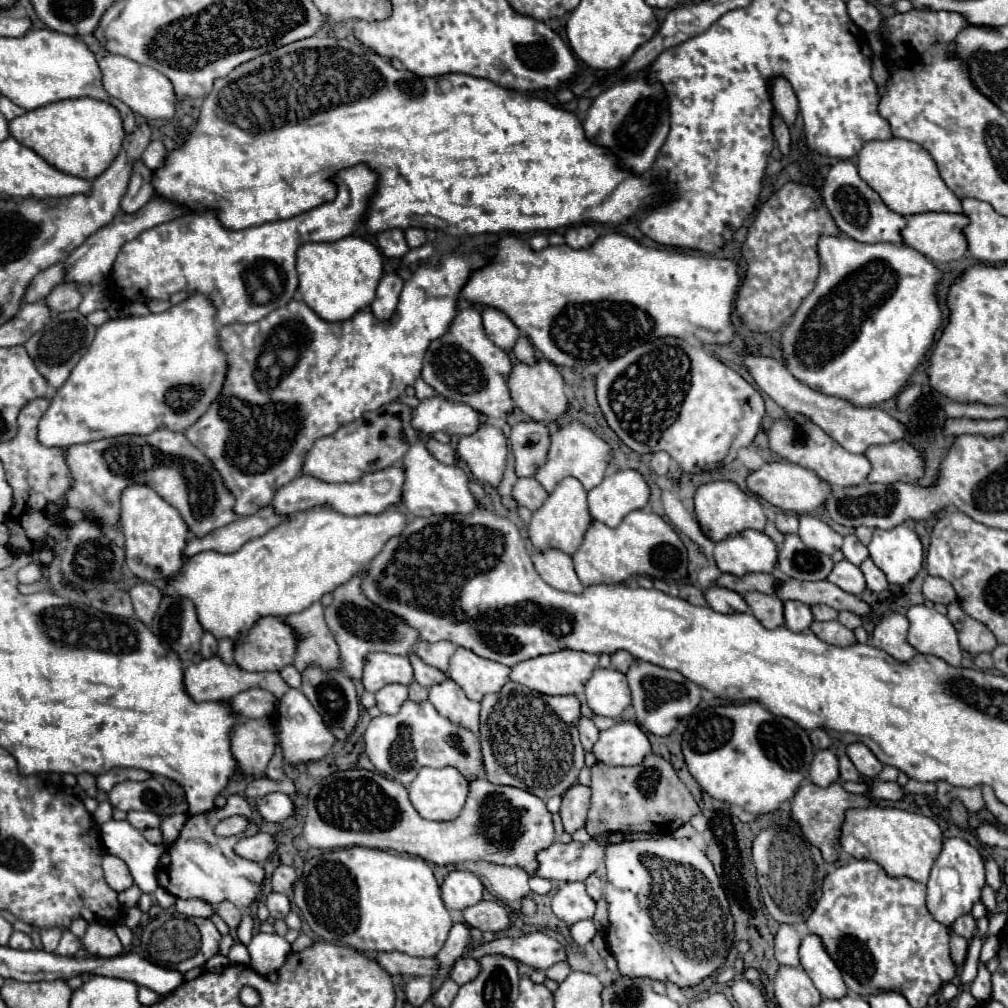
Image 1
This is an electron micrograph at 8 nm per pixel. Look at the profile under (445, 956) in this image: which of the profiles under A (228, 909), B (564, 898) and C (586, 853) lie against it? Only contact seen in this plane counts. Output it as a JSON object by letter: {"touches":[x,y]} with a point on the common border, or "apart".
{"A":"apart","B":"apart","C":"apart"}

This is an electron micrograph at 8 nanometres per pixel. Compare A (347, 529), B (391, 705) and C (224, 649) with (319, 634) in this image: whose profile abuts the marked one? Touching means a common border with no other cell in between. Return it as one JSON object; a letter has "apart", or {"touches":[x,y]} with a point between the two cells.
{"A":{"touches":[302,610]},"B":"apart","C":"apart"}

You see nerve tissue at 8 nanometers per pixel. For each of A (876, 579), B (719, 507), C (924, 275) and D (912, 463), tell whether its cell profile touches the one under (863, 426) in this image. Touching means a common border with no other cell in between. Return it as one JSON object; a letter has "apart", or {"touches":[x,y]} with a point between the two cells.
{"A":"apart","B":"apart","C":{"touches":[824,393]},"D":{"touches":[883,444]}}

